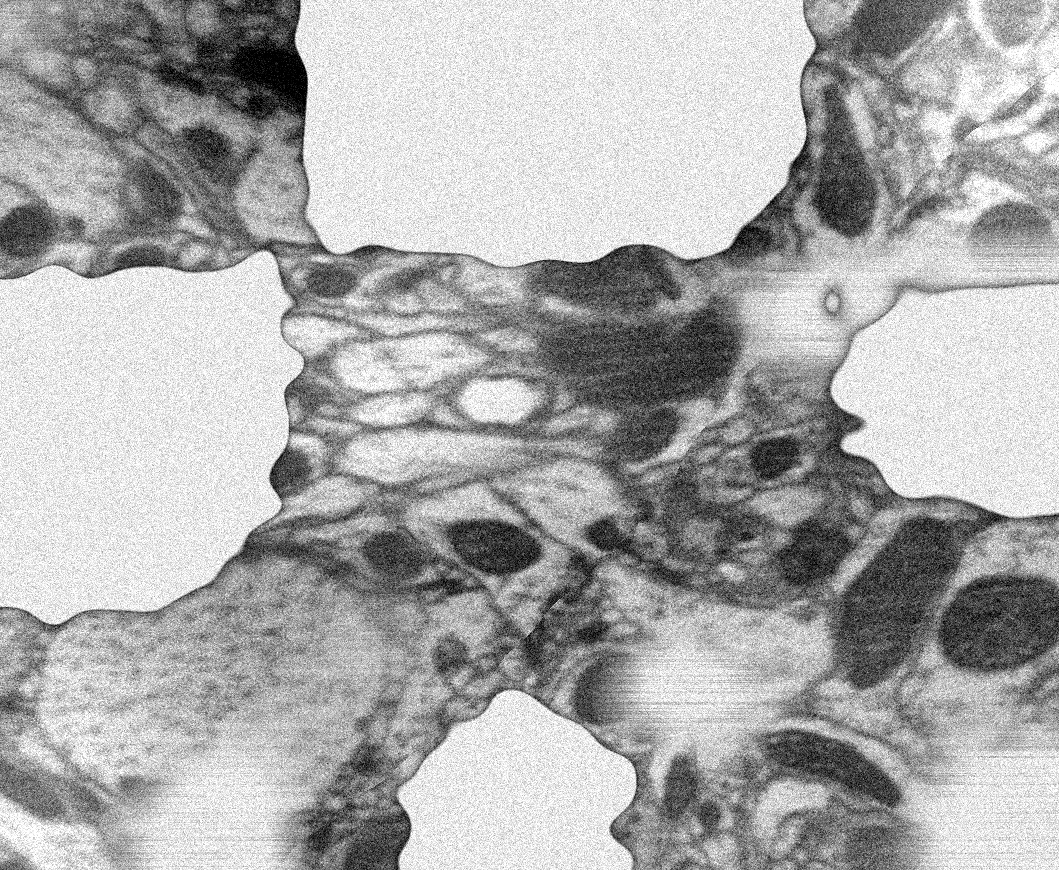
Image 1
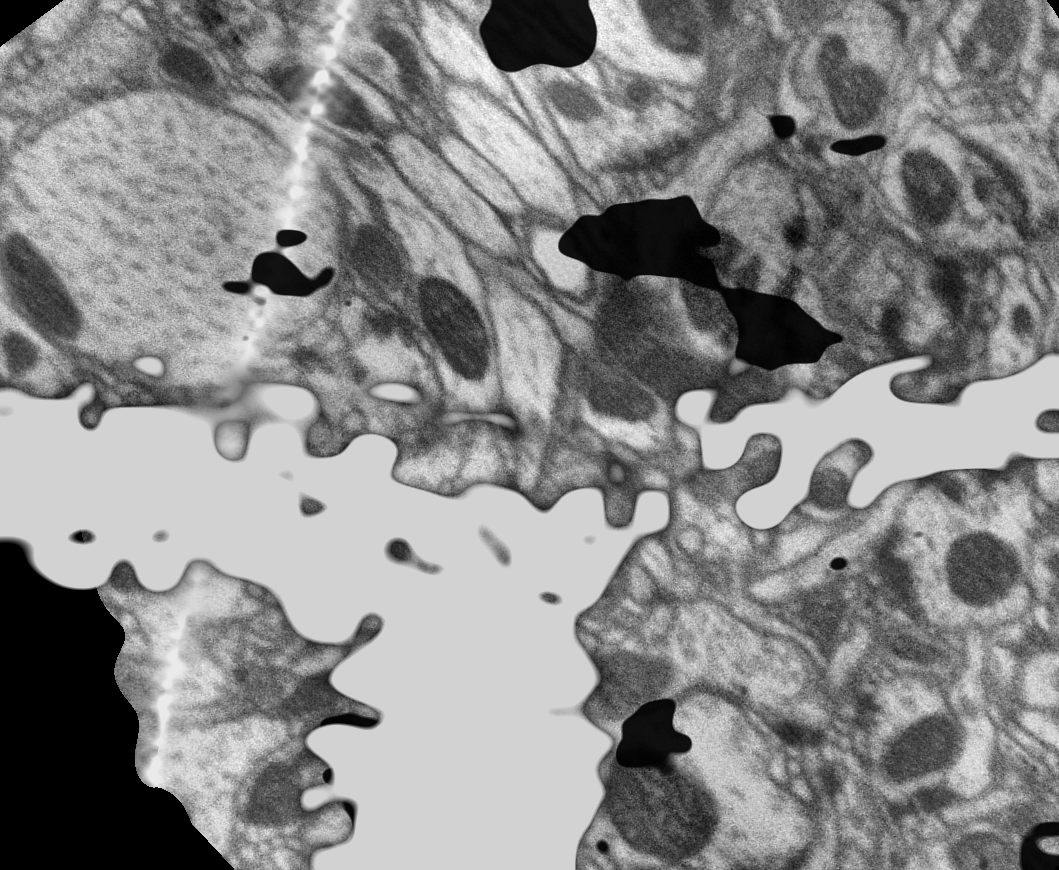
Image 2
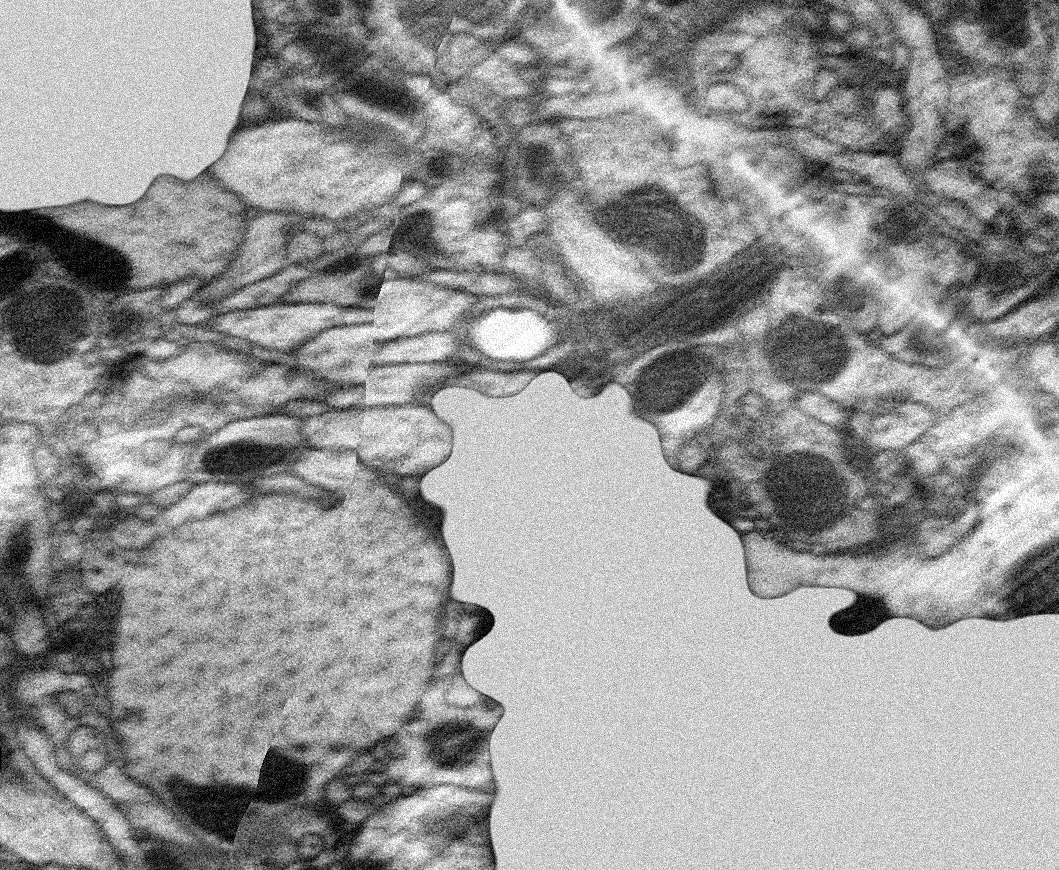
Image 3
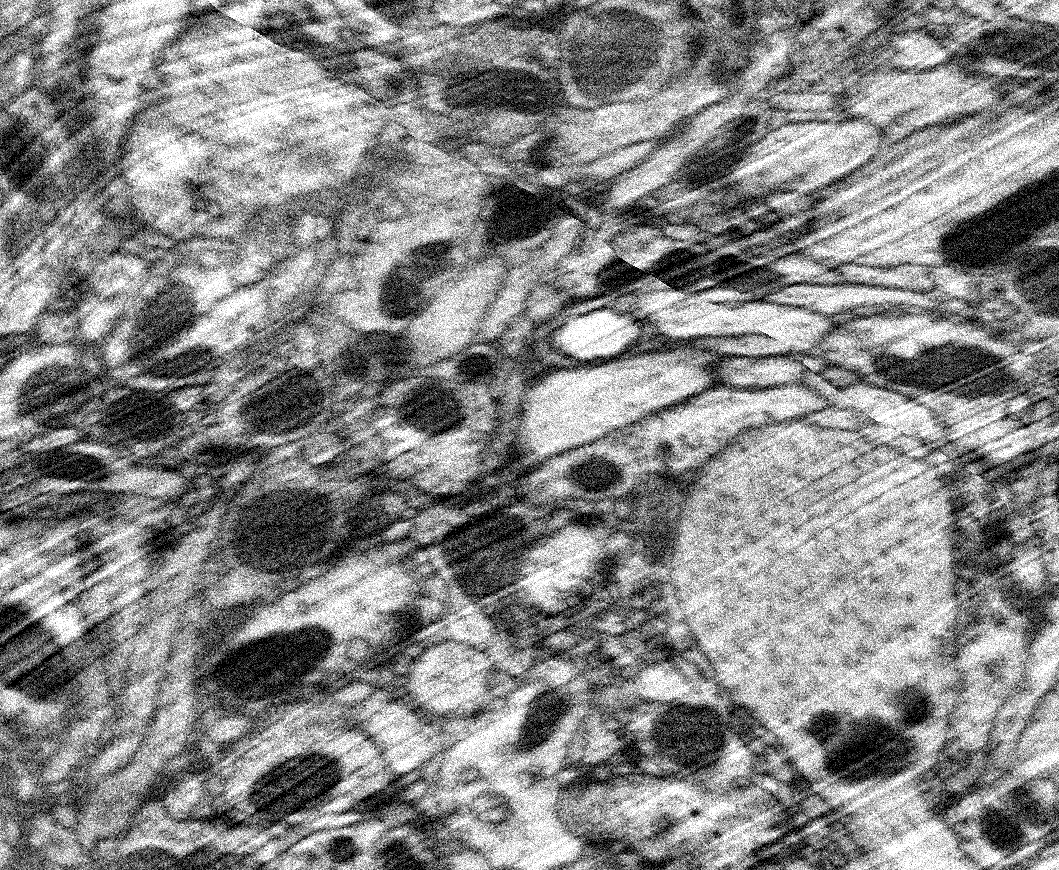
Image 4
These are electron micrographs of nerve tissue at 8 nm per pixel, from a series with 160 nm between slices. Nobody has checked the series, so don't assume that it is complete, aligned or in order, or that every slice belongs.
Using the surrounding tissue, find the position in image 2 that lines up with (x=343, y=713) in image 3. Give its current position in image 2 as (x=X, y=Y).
(x=149, y=333)

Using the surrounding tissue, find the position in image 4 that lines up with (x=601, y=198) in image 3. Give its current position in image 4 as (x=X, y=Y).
(x=472, y=238)

